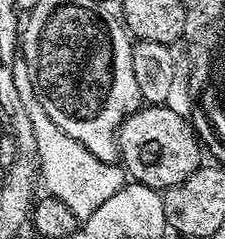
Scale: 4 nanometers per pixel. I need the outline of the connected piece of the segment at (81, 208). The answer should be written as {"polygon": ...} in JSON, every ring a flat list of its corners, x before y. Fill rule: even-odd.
{"polygon":[[32,84,29,92,22,92,23,104,27,108,27,116,31,118,35,139,38,143,39,162,41,163,40,183,45,184,44,191,48,195,59,198,78,218,95,214,111,194,115,194,127,183,127,173,120,163,108,164,95,158,83,142,75,142,71,134,59,130,55,122,51,122,47,110,43,110,43,102,39,102,37,91]]}

